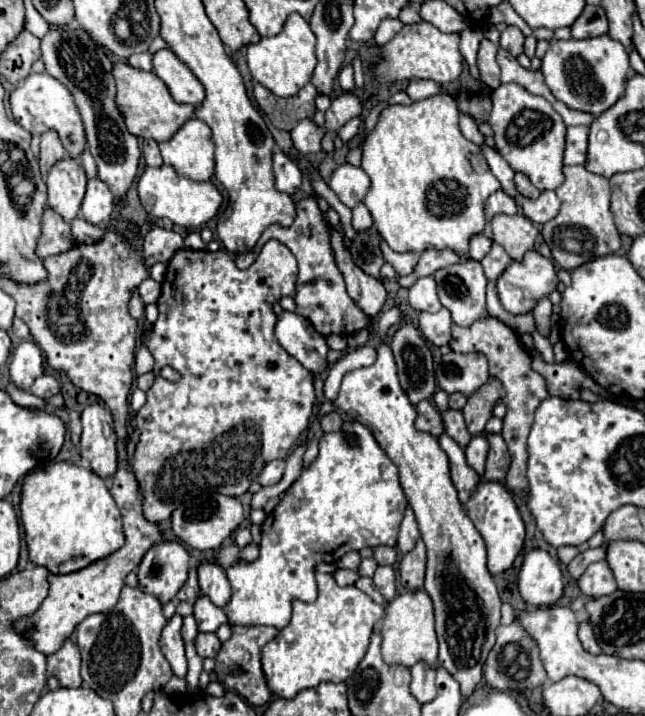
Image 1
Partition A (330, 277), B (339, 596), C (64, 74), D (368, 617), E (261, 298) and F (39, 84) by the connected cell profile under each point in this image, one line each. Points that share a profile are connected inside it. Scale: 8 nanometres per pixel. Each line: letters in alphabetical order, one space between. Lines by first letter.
A
B D
C
E
F

